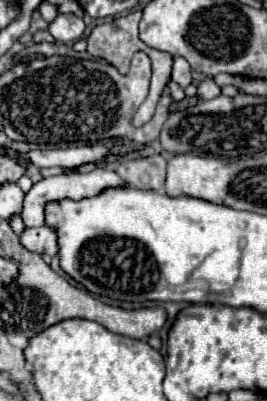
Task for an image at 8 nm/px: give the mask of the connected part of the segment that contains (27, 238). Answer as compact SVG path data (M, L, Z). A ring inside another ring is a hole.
M39 226L39 228L25 228L19 234L19 242L35 254L49 254L55 256L57 252L57 240L55 240L55 232L51 232L51 228L47 226Z

